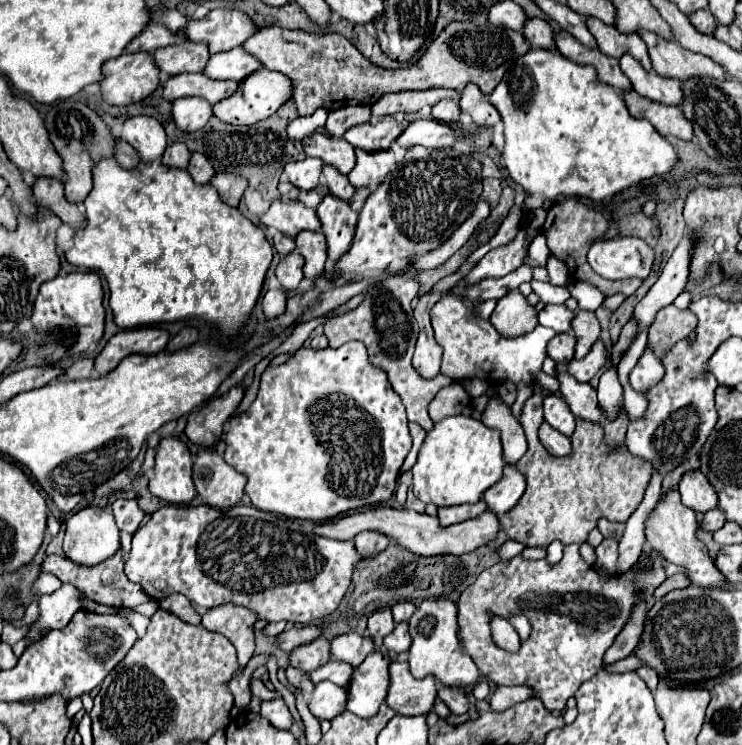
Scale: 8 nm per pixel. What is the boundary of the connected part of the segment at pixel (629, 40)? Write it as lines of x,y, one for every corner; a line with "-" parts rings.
586,18
586,26
592,32
592,36
598,42
598,48
612,56
612,58
620,58
622,54
630,52
646,70
652,70
650,64
650,56
646,52
646,44
638,34
620,34
614,26
608,26
596,18

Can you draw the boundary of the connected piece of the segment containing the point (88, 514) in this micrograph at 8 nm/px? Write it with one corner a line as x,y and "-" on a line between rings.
90,506
90,508
78,510
76,514
72,514
68,518
66,536
64,536
64,554
72,562
94,566
94,564
100,564
100,562
108,560
110,556
114,556
118,548
120,548
120,530
118,530
110,510

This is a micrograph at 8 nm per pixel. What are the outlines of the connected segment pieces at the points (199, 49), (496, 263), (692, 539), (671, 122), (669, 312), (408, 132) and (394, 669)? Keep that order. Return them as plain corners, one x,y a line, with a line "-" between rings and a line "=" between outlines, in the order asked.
190,40
182,44
164,46
154,52
156,66
168,76
176,76
184,72
202,72
208,58
210,58
208,46
204,46
202,42
190,42
=
520,230
514,242
508,246
500,246
490,250
478,266
472,268
472,272
464,278
464,282
458,284
458,292
464,288
464,284
474,284
480,282
482,278
500,278
504,274
510,274
518,266
524,264
524,256
528,254
528,242
526,242
526,232
=
678,488
668,490
664,496
660,496
658,506
654,506
654,510
648,514
646,520
646,544
654,550
658,550
668,562
684,566
688,578
692,580
694,586
724,586
726,580
722,578
722,574
716,570
714,560
708,558
708,550
706,546
696,538
696,516
694,510
682,506
680,502
680,494
=
634,90
624,92
626,108
636,118
646,118
662,136
666,138
682,138
692,140
692,124
684,118
680,106
660,106
660,102
652,102
648,98
640,98
=
672,304
664,306
650,326
646,348
650,348
656,358
662,358
680,338
686,338
694,328
696,316
690,310
678,310
=
416,120
404,130
396,144
402,144
406,148
412,148
416,144
426,148
444,148
454,146
462,138
464,138
462,130
454,130
452,126
442,124
438,120
=
392,662
386,704
402,716
428,714
436,700
434,678
414,678
406,662

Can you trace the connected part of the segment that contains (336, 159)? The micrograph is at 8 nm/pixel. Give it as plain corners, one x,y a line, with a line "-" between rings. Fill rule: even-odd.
316,132
302,140
306,156
324,160
324,164
336,166
342,174
348,174
354,166
354,148
344,138
332,138
328,134

